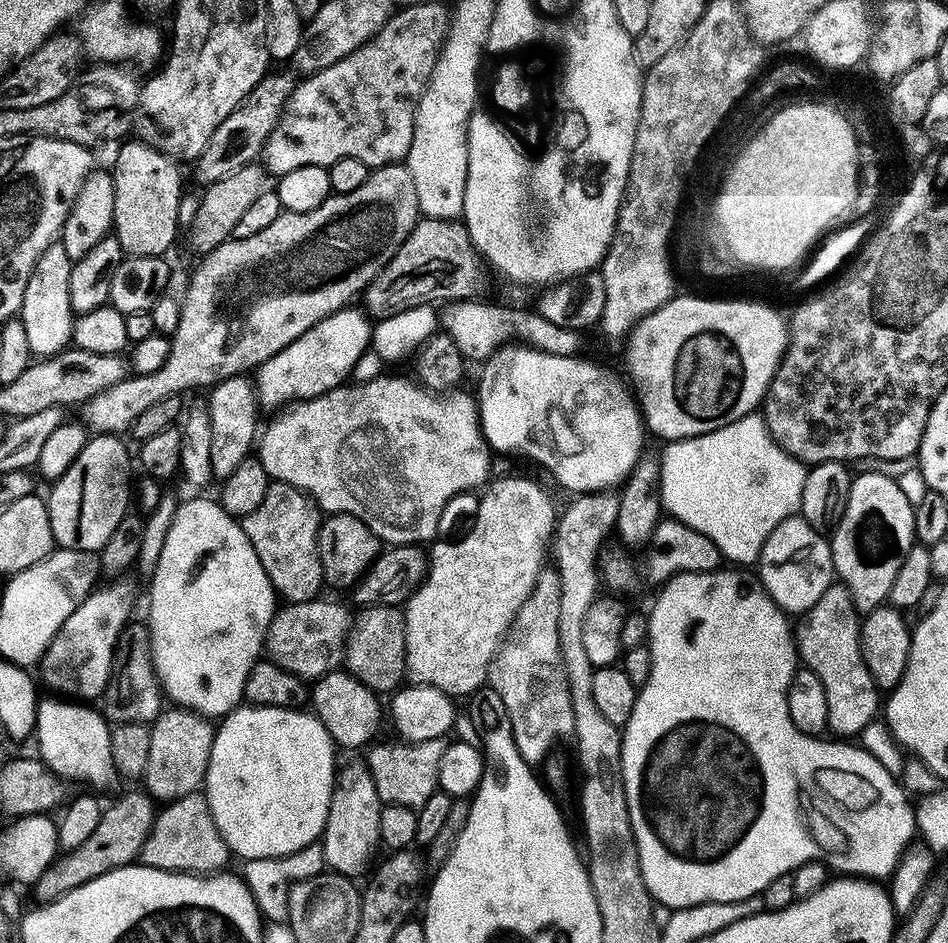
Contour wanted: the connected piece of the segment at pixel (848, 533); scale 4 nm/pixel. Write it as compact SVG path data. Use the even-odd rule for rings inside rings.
M864 472L853 479L846 510L830 533L830 543L835 579L852 595L857 612L867 614L889 603L888 595L894 586L894 580L898 578L898 570L902 570L906 554L917 543L914 530L915 513L915 507L907 500L892 476L890 478L884 472Z

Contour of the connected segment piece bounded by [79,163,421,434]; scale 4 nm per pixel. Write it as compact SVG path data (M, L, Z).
M403 163L384 164L381 168L369 171L368 180L362 182L362 186L358 186L358 190L350 190L350 194L333 194L322 202L322 206L318 206L309 212L281 211L280 216L274 218L274 222L270 222L270 226L266 226L266 230L261 230L260 233L254 234L250 238L230 239L224 244L220 244L201 259L204 261L193 270L192 277L188 280L188 289L185 290L184 296L182 295L180 300L178 326L170 337L168 357L164 365L158 370L154 370L149 376L132 374L119 380L114 386L103 388L101 392L95 392L93 396L89 396L87 400L83 401L82 407L79 409L79 411L81 410L79 419L89 433L124 434L124 432L127 433L131 429L132 423L139 418L142 410L148 410L154 402L158 402L162 398L183 393L183 388L188 384L184 372L201 372L204 376L216 376L212 378L227 378L251 373L268 361L271 356L278 354L286 346L290 346L290 342L294 342L299 336L306 334L306 330L310 330L310 326L326 319L331 312L336 312L339 308L351 305L355 301L352 299L355 296L357 299L363 293L370 281L376 277L376 273L384 269L388 259L396 253L396 249L402 246L402 242L406 242L406 238L412 232L412 227L416 225L416 221L419 219L421 219L421 215L418 198L407 167Z

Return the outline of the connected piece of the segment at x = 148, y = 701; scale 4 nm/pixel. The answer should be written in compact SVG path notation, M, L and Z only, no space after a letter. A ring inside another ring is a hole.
M129 623L120 634L120 643L116 646L116 656L112 660L112 673L106 690L102 693L102 715L109 725L147 724L162 711L162 689L156 677L156 667L152 661L152 634L147 623Z

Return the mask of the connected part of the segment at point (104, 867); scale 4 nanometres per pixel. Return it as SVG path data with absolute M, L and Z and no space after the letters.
M139 790L103 809L98 826L94 826L94 834L86 838L77 848L69 848L63 854L57 855L43 873L34 881L37 901L51 902L64 896L70 890L98 878L102 874L112 872L116 868L124 868L139 857L140 848L152 829L153 819L158 811L151 796L144 790Z

